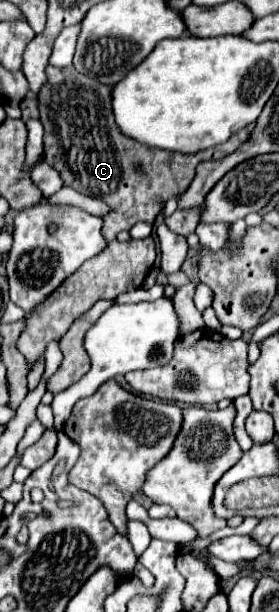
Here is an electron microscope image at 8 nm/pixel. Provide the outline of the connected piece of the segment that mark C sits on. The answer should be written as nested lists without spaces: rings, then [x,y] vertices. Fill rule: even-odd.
[[[47,67],[47,85],[39,93],[41,123],[45,127],[45,161],[63,177],[65,185],[75,191],[99,197],[111,205],[111,213],[103,217],[103,235],[113,241],[123,229],[131,229],[137,221],[153,223],[159,215],[159,201],[167,201],[175,193],[187,189],[195,177],[195,167],[207,159],[219,159],[235,149],[209,147],[199,153],[183,155],[155,149],[125,137],[113,119],[111,87],[81,73],[63,73],[63,69]],[[133,163],[141,163],[143,171],[135,171]]]

